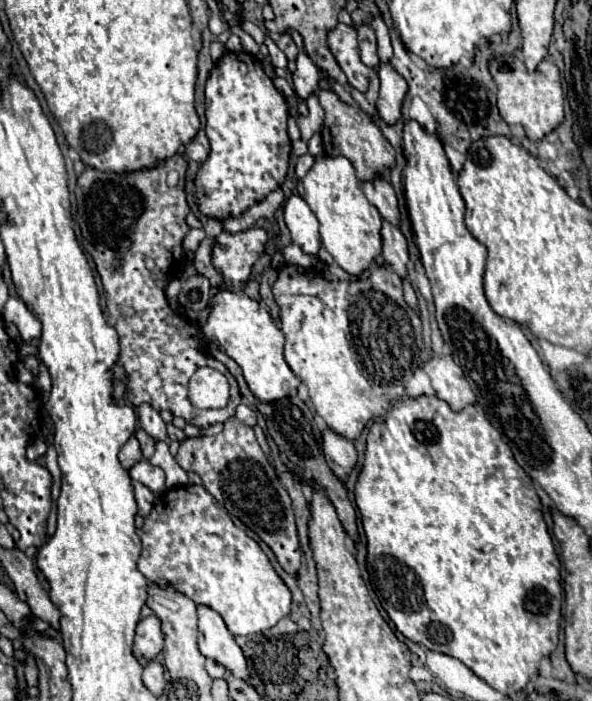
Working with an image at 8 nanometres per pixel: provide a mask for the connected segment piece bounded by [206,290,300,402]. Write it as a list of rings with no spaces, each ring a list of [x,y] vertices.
[[[220,290],[214,298],[210,298],[208,306],[210,314],[206,326],[216,336],[218,346],[242,368],[252,394],[260,402],[294,396],[300,380],[284,360],[284,334],[272,324],[268,310],[256,300],[230,290]]]

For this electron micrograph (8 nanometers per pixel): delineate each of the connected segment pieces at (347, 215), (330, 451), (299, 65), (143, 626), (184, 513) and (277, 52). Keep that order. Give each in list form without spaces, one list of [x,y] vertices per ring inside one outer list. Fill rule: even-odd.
[[[344,156],[316,158],[314,166],[302,180],[304,200],[320,222],[320,238],[324,248],[334,256],[336,264],[348,274],[360,274],[370,268],[374,258],[382,252],[380,240],[380,212],[366,200],[362,184],[354,174],[352,164]]]
[[[326,428],[322,434],[322,450],[328,466],[334,470],[334,474],[342,480],[356,464],[356,448],[354,442],[348,438],[342,438],[334,430]]]
[[[300,52],[296,58],[296,72],[294,72],[294,90],[300,98],[308,98],[318,90],[320,72],[314,66],[314,62],[306,56],[306,52]]]
[[[158,616],[142,618],[136,628],[134,652],[136,656],[144,656],[148,660],[156,658],[164,650],[164,630]]]
[[[180,486],[168,490],[160,496],[138,530],[142,540],[142,556],[138,560],[138,570],[146,576],[150,584],[172,586],[176,592],[194,600],[198,606],[208,606],[216,610],[226,622],[234,636],[258,634],[272,628],[278,620],[288,616],[292,606],[292,592],[282,582],[282,578],[272,568],[268,556],[262,552],[256,540],[252,540],[244,530],[234,526],[224,506],[204,486]]]
[[[266,38],[266,46],[268,46],[268,52],[270,52],[270,60],[276,68],[286,68],[286,56],[284,52],[272,42],[272,38]]]

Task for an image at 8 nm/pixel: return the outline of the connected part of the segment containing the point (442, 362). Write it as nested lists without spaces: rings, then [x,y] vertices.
[[[436,356],[428,360],[422,370],[430,376],[432,388],[436,390],[436,396],[448,402],[448,406],[458,412],[464,408],[464,404],[474,404],[474,392],[464,376],[464,372],[454,364],[452,356]]]

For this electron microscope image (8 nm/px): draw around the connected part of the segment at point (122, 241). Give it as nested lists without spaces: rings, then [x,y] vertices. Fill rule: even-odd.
[[[180,154],[158,160],[152,168],[124,174],[102,172],[86,166],[86,170],[78,176],[74,190],[76,222],[82,230],[82,248],[92,256],[106,292],[106,308],[110,316],[106,320],[120,338],[118,364],[124,368],[128,378],[128,400],[134,406],[148,402],[158,412],[170,410],[174,416],[184,418],[192,426],[208,428],[234,416],[242,398],[238,384],[226,366],[200,348],[198,328],[174,314],[164,296],[166,284],[178,274],[182,238],[188,232],[184,218],[190,212],[184,182],[180,180],[176,186],[168,184],[168,174],[172,170],[178,174],[186,172],[186,160]],[[202,366],[210,366],[226,374],[230,382],[230,402],[226,408],[200,410],[190,404],[188,380]]]

